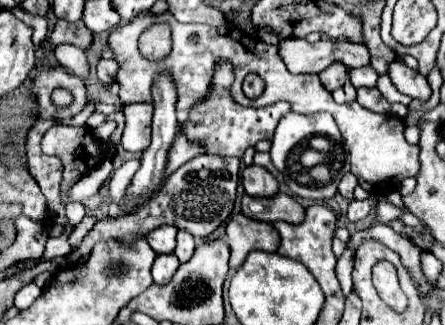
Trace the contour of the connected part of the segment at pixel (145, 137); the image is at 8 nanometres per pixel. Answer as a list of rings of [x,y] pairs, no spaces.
[[[135,102],[123,108],[125,130],[121,146],[127,152],[143,152],[151,144],[151,104]]]

